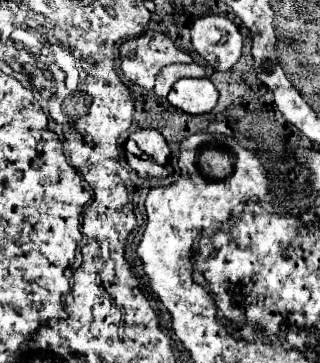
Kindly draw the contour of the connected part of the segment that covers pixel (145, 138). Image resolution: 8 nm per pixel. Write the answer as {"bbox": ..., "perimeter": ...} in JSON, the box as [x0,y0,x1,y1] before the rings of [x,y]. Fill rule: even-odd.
{"bbox":[130,130,170,162],"perimeter":[[[136,130],[130,138],[138,144],[140,150],[152,156],[154,162],[170,160],[170,148],[158,130]]]}

